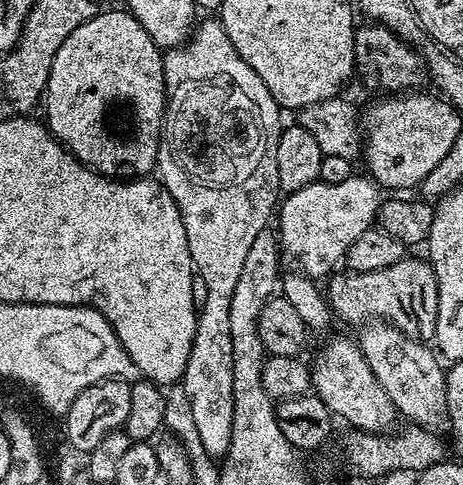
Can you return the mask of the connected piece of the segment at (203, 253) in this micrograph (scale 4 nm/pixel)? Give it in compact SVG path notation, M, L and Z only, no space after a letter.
M202 17L194 25L188 40L182 46L172 47L164 59L165 120L161 123L155 170L183 216L187 248L191 252L195 274L207 284L207 300L197 311L195 340L191 344L191 356L187 356L183 385L204 453L210 459L220 460L229 447L231 412L234 411L231 396L231 296L255 236L267 229L279 206L277 194L280 195L282 189L275 152L283 129L283 111L271 92L267 92L267 84L259 80L255 68L235 52L231 36L227 36L223 24L216 17Z

